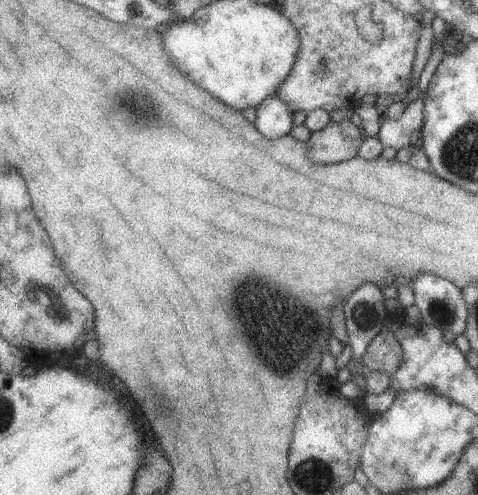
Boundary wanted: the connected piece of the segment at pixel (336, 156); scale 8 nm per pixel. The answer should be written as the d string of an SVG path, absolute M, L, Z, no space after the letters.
M343 120L327 124L319 131L310 132L307 140L308 157L313 164L337 164L358 154L364 134L361 127Z

